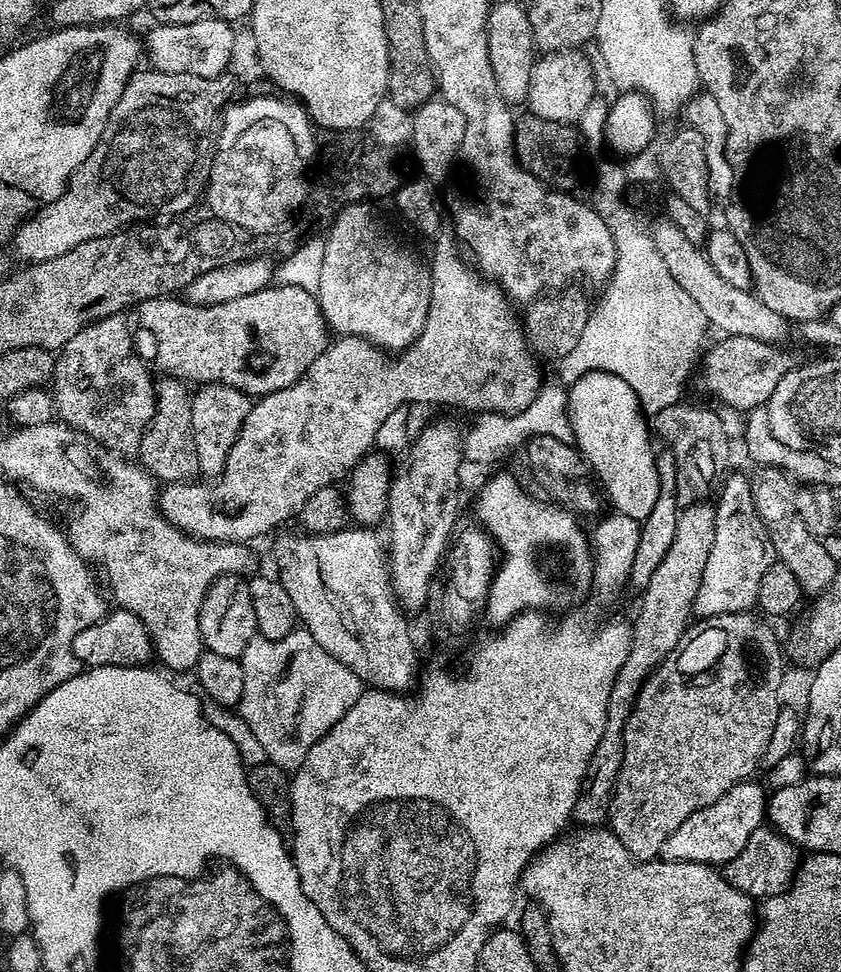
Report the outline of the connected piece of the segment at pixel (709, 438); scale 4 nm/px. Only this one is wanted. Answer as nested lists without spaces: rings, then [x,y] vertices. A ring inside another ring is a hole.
[[[681,402],[666,406],[666,410],[655,413],[650,424],[655,435],[658,434],[664,439],[661,440],[663,447],[673,452],[674,462],[677,463],[677,505],[683,509],[691,504],[707,501],[712,492],[712,483],[716,479],[719,481],[725,475],[724,468],[729,467],[730,438],[724,429],[723,418],[708,408]]]

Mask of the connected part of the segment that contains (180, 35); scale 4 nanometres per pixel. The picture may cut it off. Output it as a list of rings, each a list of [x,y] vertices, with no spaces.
[[[206,16],[184,24],[156,24],[144,37],[144,54],[155,71],[194,74],[198,77],[214,77],[227,71],[228,60],[234,48],[233,28],[227,21]]]

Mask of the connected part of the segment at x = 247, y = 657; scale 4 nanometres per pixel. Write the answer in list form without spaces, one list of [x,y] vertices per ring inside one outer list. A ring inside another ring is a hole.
[[[293,630],[289,636],[281,640],[254,639],[250,641],[246,646],[246,650],[238,659],[242,666],[242,682],[244,683],[242,686],[242,698],[238,705],[239,716],[250,726],[250,730],[253,732],[255,738],[258,738],[258,742],[262,742],[262,750],[266,750],[268,760],[285,770],[299,768],[300,763],[306,758],[308,751],[344,717],[346,710],[350,710],[350,706],[354,706],[354,702],[358,702],[358,698],[362,695],[362,682],[360,679],[345,664],[338,662],[338,658],[334,658],[328,653],[307,630]]]

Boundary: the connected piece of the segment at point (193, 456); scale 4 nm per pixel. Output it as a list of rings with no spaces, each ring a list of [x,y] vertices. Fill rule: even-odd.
[[[175,378],[160,379],[164,380],[157,379],[154,384],[156,409],[144,431],[138,460],[149,476],[165,485],[192,482],[201,475],[192,428],[192,396],[189,390],[187,392],[184,389],[187,388],[185,381]]]

